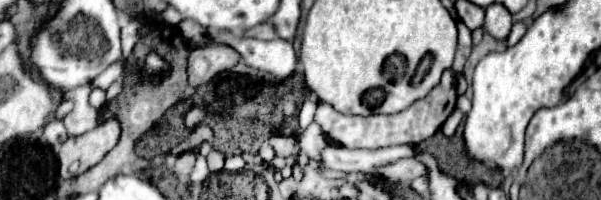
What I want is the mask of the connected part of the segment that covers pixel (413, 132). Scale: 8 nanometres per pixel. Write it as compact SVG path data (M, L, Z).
M446 69L440 83L422 99L414 101L408 109L396 113L396 115L368 115L368 117L360 117L360 115L342 115L338 111L334 111L334 107L326 105L326 103L318 103L314 121L322 127L324 135L348 149L380 149L380 147L390 147L390 145L398 145L398 143L422 143L426 139L430 139L440 127L442 123L450 117L450 113L456 107L456 81L454 81L454 73L452 69Z

